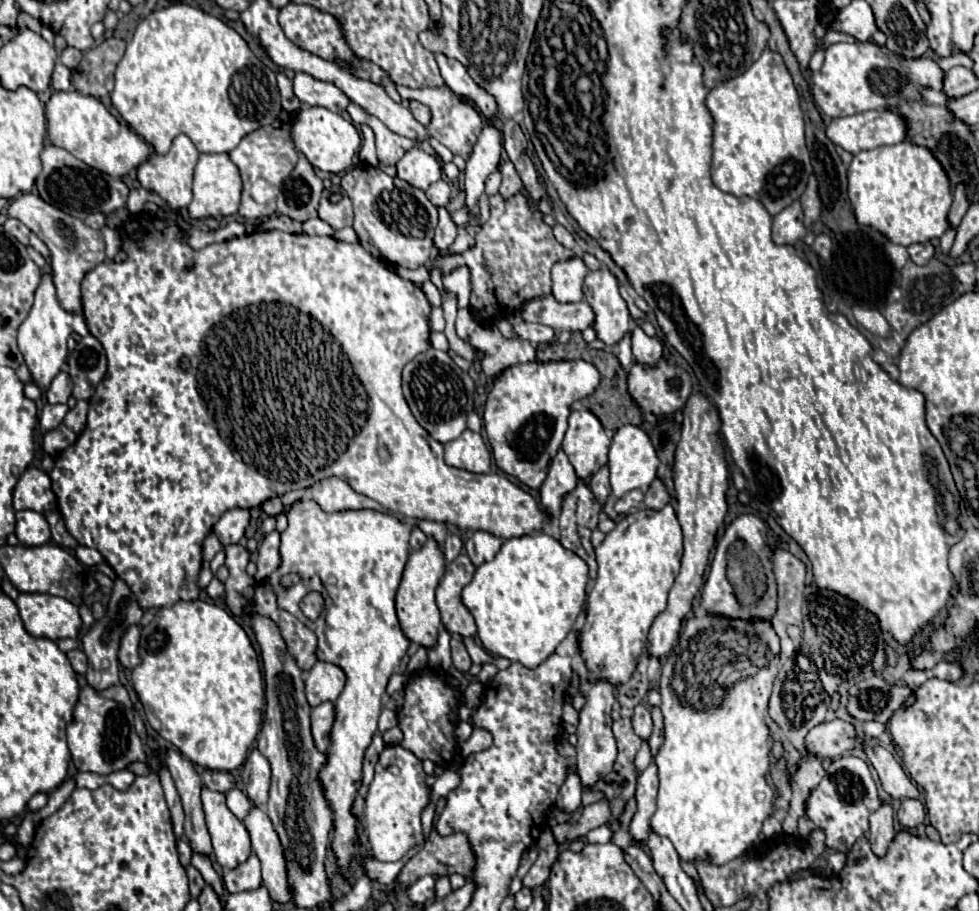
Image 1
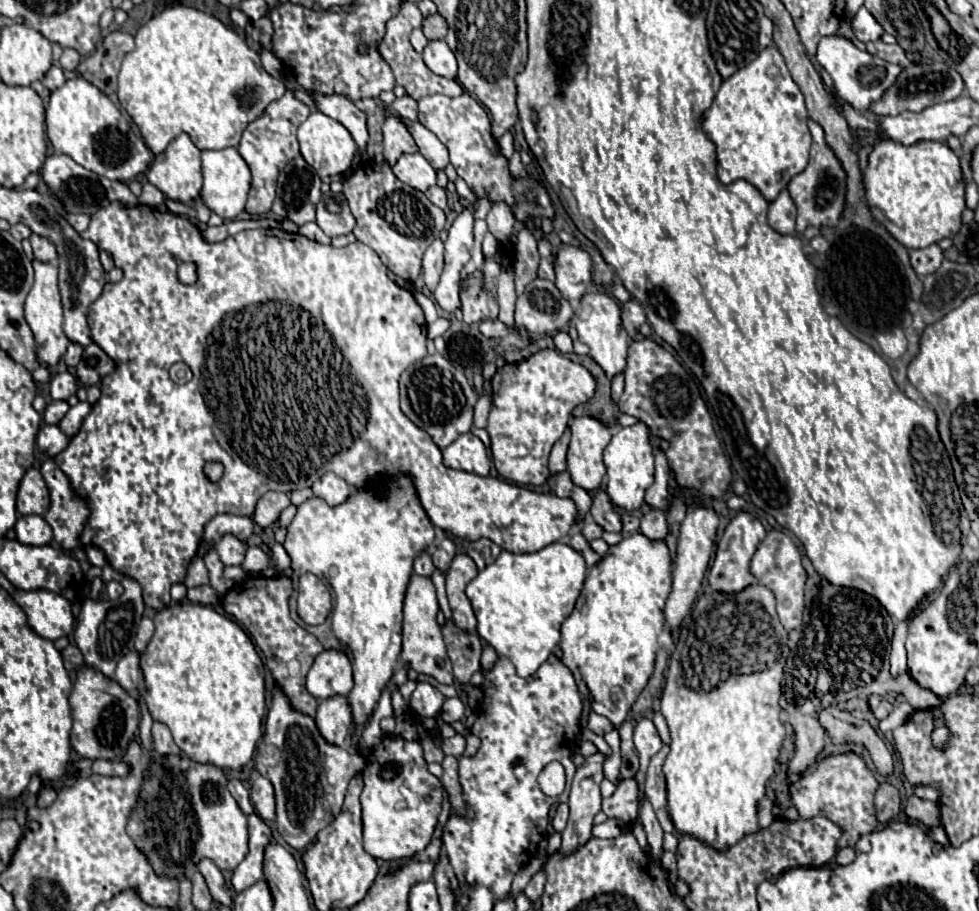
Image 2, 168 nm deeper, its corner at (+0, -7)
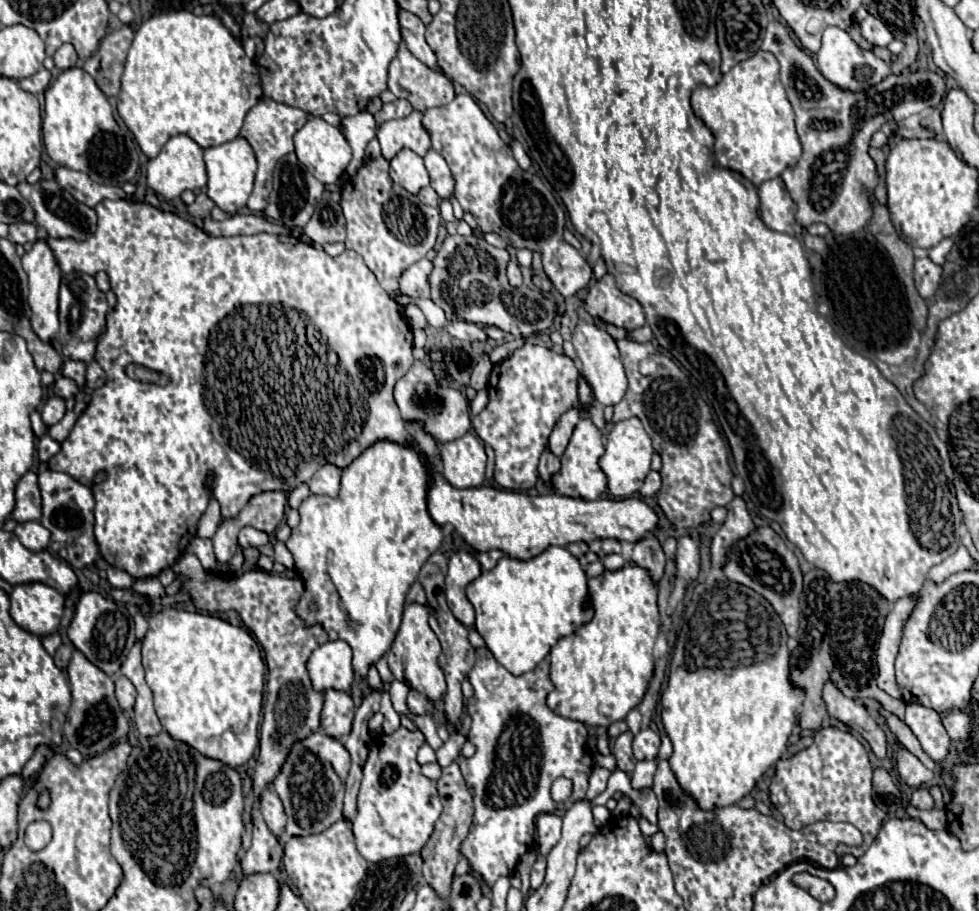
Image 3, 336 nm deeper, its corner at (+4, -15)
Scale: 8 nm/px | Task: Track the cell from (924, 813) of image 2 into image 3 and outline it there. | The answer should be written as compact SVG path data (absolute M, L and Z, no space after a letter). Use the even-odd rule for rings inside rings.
M928 787L916 789L916 791L912 793L912 797L910 797L910 803L912 803L914 807L918 807L918 809L932 809L932 795L930 795Z

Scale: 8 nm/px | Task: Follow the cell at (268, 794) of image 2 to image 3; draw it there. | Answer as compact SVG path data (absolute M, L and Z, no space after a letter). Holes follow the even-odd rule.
M266 789L260 797L260 811L264 815L264 821L268 825L268 829L280 837L284 835L284 827L286 827L286 815L284 815L284 807L280 803L280 797L272 791Z

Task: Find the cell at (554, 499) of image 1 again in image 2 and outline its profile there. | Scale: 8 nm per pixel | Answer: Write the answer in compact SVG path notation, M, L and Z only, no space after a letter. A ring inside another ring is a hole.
M566 431L556 445L552 447L550 453L550 475L560 475L566 471L566 449L568 449L568 441L570 441L570 431Z

